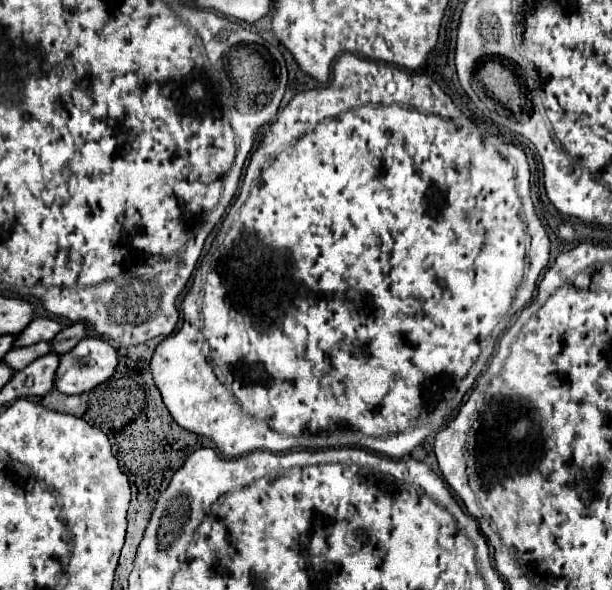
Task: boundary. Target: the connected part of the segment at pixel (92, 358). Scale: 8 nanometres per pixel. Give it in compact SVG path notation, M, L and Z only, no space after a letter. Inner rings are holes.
M83 338L73 350L59 356L55 388L63 394L81 394L109 380L117 366L117 350L101 338Z

